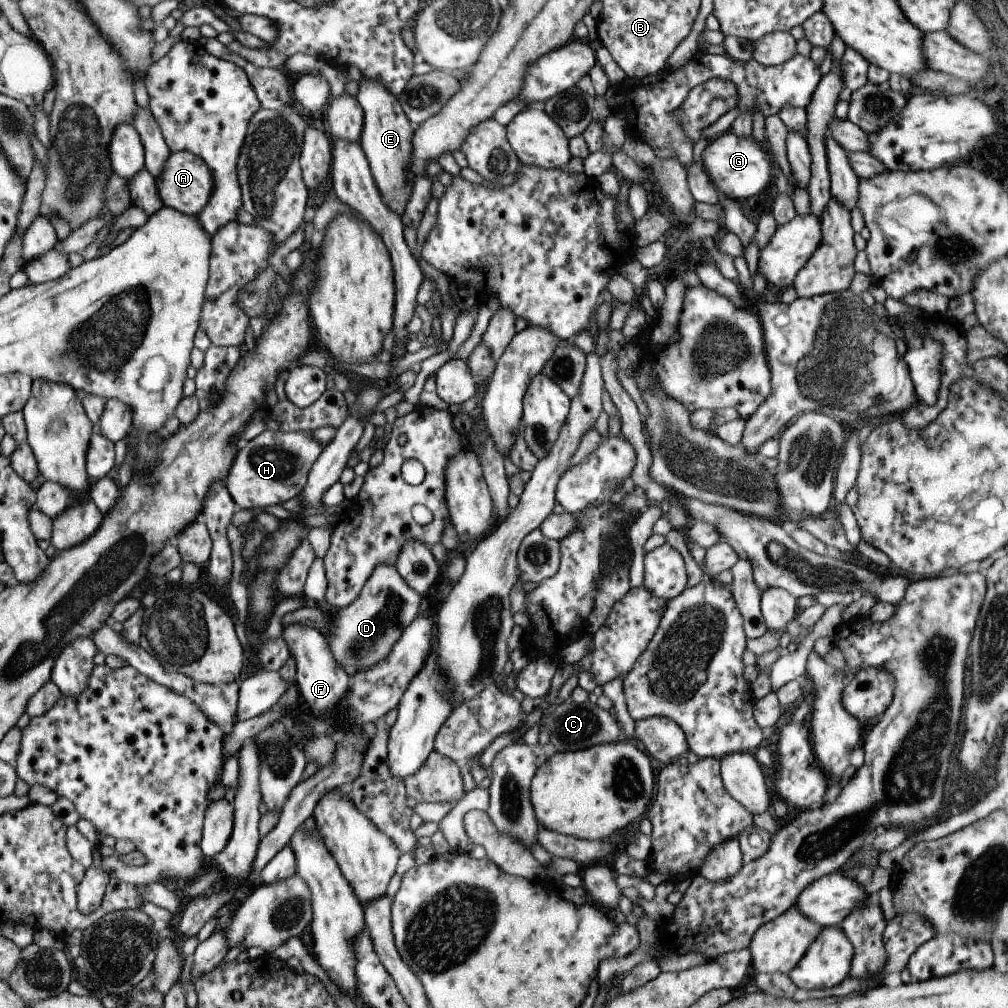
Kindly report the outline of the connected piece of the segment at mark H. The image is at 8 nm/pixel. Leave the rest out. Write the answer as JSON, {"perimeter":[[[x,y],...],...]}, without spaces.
{"perimeter":[[[261,432],[258,436],[236,446],[237,451],[229,466],[224,488],[239,508],[267,508],[290,506],[306,484],[309,468],[324,446],[306,432]]]}

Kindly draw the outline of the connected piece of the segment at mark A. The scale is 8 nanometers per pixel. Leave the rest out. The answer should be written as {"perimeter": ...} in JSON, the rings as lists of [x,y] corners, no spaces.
{"perimeter":[[[176,151],[169,154],[165,160],[161,178],[156,180],[157,194],[164,206],[173,208],[187,216],[196,216],[209,200],[215,188],[212,170],[207,167],[196,155],[188,151]]]}

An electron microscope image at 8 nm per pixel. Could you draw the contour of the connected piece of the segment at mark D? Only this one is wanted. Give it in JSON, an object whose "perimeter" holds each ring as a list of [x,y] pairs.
{"perimeter":[[[375,566],[357,598],[344,608],[333,610],[329,630],[324,632],[331,658],[341,666],[349,679],[375,662],[385,660],[401,632],[417,617],[422,596],[403,582],[394,566]]]}

